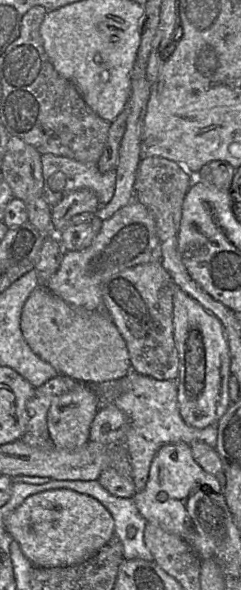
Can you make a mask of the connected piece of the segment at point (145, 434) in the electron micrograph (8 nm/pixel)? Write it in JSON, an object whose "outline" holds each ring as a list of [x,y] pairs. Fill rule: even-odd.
{"outline":[[[131,368],[126,376],[115,381],[119,381],[120,395],[114,401],[114,405],[129,420],[125,444],[130,456],[132,480],[136,487],[136,493],[146,487],[151,463],[158,450],[164,445],[178,442],[191,445],[194,442],[201,441],[216,448],[216,424],[197,429],[187,425],[182,419],[178,405],[177,380],[158,380],[142,375]]]}

